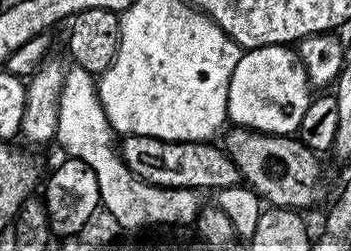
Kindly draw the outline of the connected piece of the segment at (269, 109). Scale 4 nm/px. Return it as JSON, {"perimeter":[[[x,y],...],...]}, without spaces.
{"perimeter":[[[270,45],[248,49],[237,63],[229,79],[227,119],[232,126],[243,125],[258,133],[291,135],[296,132],[302,116],[313,100],[313,86],[307,80],[298,52],[286,45]]]}

